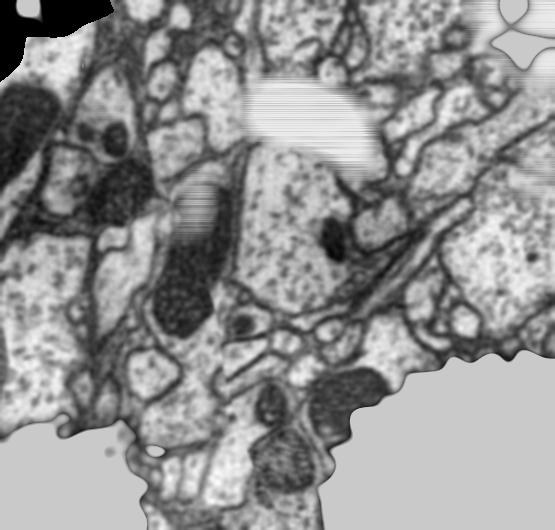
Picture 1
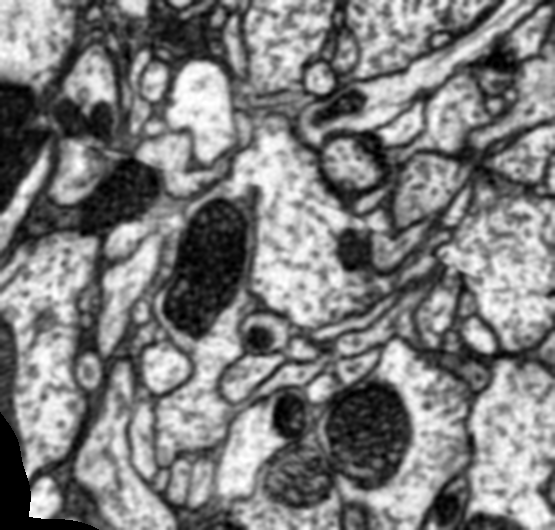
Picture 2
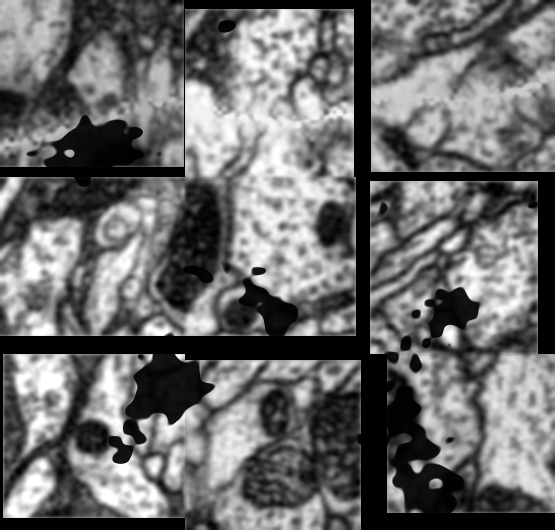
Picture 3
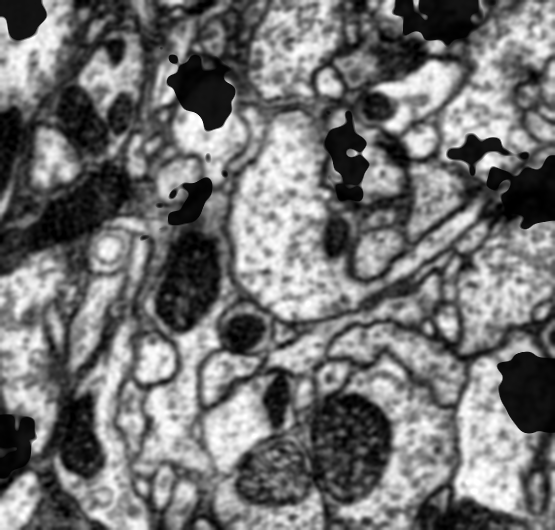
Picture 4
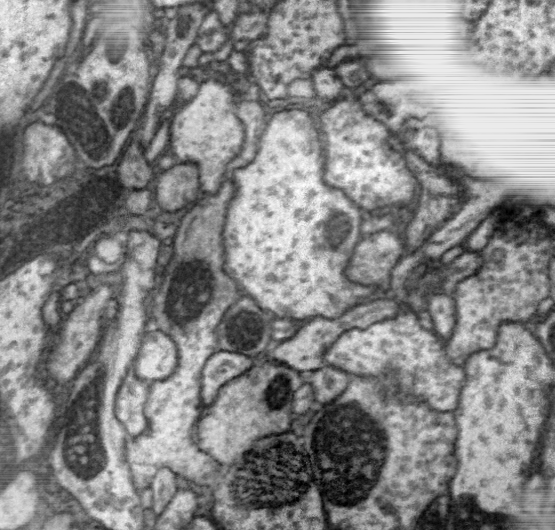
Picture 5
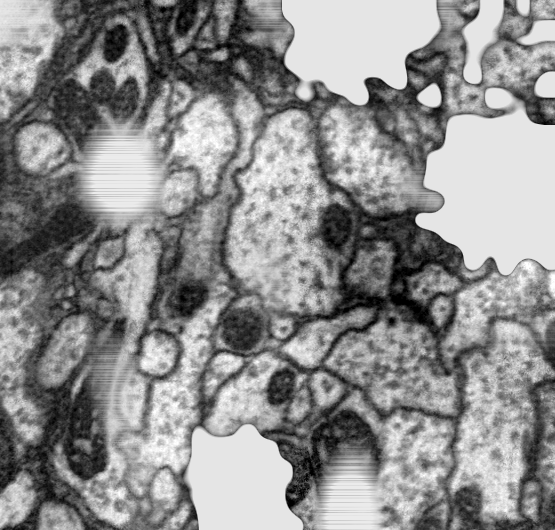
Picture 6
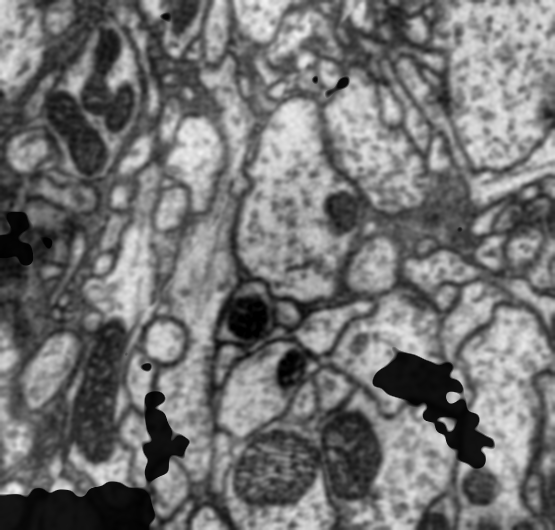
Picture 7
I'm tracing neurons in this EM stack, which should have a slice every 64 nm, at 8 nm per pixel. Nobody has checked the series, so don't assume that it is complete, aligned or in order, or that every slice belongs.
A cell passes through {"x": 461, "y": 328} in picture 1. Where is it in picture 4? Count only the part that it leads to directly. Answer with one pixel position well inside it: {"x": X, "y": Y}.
{"x": 447, "y": 321}

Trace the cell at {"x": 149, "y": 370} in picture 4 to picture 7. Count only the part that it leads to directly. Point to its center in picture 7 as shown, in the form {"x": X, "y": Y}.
{"x": 165, "y": 341}

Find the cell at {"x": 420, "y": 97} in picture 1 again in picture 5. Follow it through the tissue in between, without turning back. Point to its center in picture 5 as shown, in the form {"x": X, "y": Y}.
{"x": 426, "y": 141}

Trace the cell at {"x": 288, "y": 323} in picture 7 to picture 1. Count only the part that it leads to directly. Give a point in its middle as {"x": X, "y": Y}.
{"x": 285, "y": 343}

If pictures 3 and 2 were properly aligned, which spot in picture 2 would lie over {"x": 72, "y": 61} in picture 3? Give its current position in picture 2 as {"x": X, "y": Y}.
{"x": 68, "y": 66}

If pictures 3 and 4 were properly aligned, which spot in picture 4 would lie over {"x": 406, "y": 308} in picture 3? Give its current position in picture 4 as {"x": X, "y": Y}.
{"x": 415, "y": 306}

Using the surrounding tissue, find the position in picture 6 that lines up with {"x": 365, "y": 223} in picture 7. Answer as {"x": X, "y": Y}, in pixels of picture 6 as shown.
{"x": 358, "y": 234}

